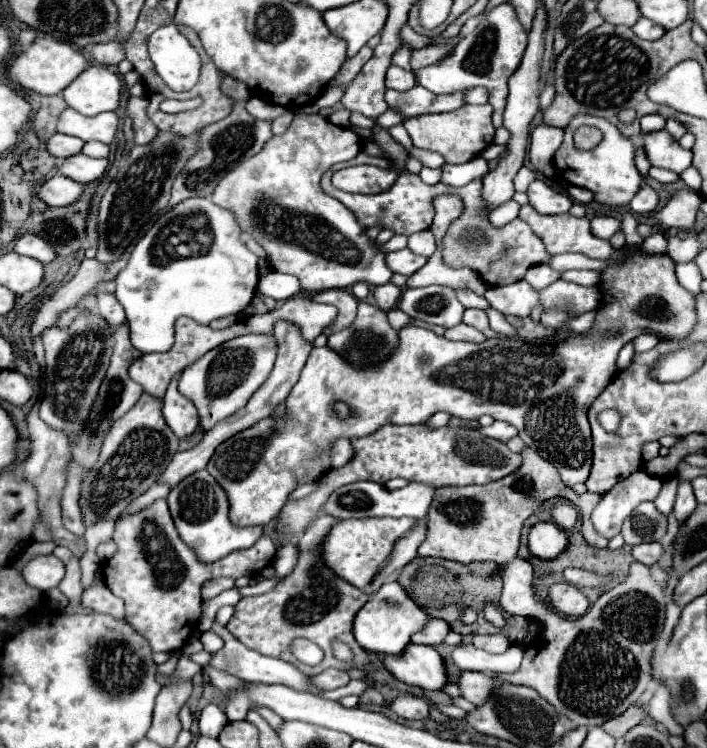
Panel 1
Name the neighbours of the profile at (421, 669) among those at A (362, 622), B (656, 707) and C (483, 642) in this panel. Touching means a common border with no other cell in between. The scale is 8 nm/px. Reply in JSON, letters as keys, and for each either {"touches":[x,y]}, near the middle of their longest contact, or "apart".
{"A":{"touches":[394,653]},"B":"apart","C":"apart"}

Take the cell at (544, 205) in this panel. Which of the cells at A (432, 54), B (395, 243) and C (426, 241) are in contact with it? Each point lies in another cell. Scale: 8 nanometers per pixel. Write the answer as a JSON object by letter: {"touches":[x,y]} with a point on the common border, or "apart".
{"A":"apart","B":"apart","C":"apart"}

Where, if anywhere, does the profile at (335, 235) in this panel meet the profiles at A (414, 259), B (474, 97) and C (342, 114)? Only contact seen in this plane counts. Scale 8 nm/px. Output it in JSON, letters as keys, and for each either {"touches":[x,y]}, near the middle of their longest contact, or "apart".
{"A":{"touches":[388,264]},"B":"apart","C":{"touches":[337,125]}}

